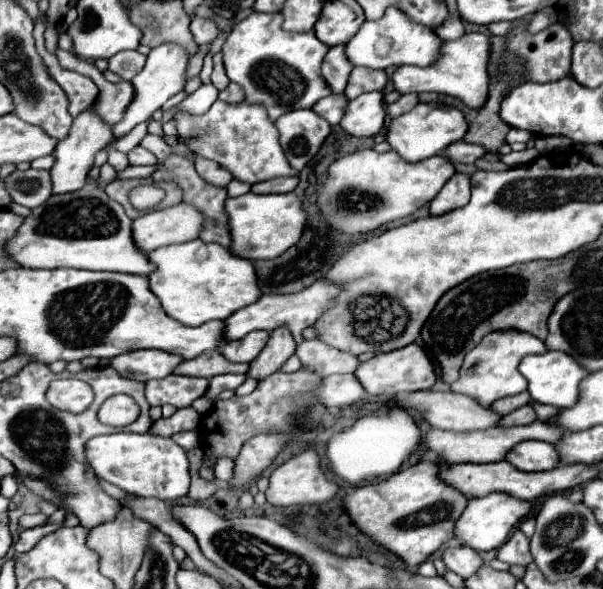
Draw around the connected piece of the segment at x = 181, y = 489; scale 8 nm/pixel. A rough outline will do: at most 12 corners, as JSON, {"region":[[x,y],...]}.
{"region":[[156,434],[86,442],[96,476],[128,494],[188,494],[186,452]]}

